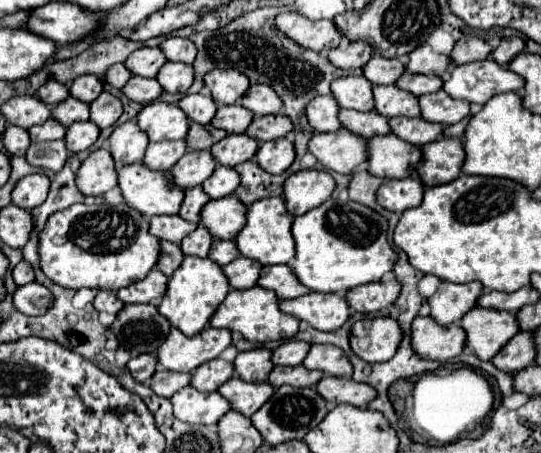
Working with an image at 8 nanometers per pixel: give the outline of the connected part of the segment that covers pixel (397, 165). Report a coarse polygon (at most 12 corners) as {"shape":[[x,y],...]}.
{"shape":[[394,134],[370,138],[368,170],[406,178],[422,150]]}

